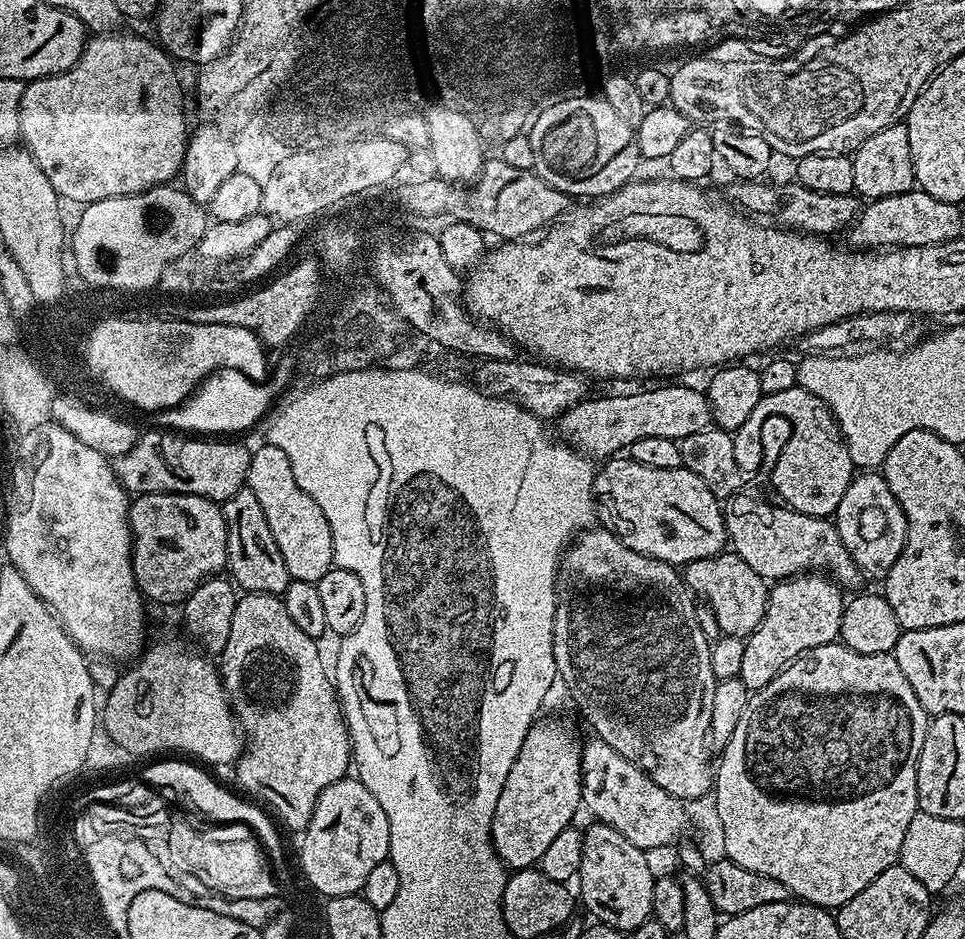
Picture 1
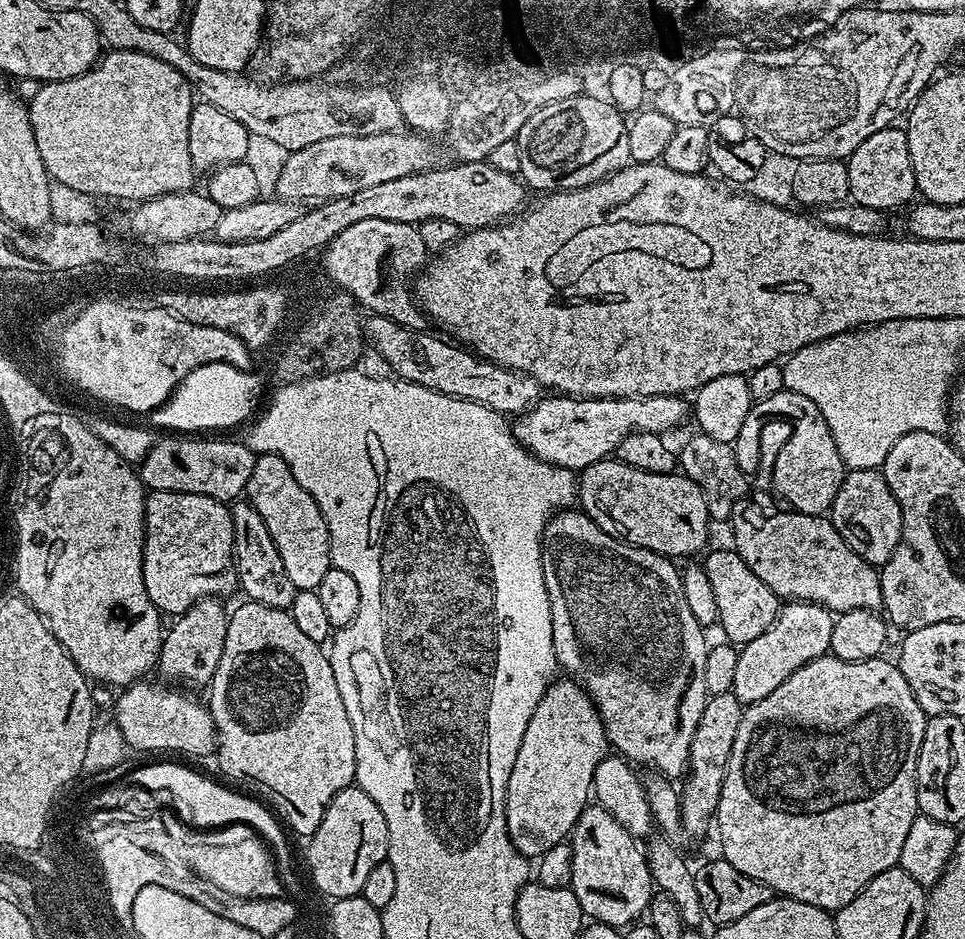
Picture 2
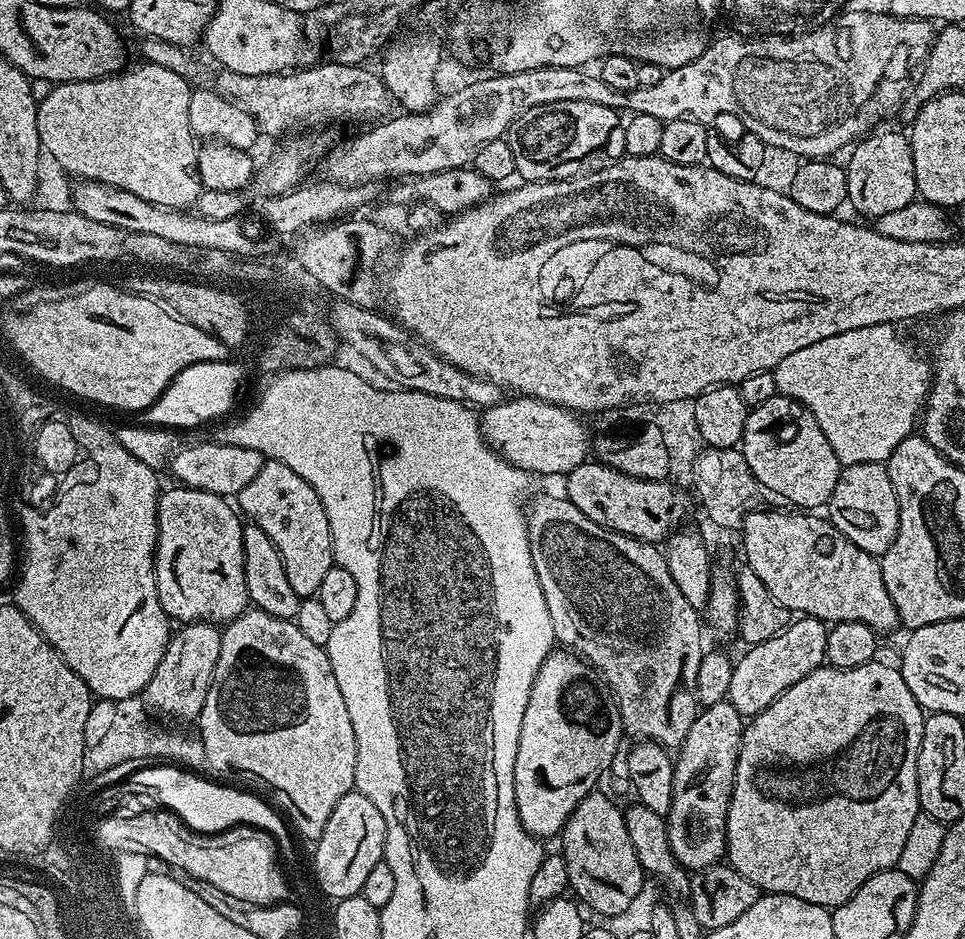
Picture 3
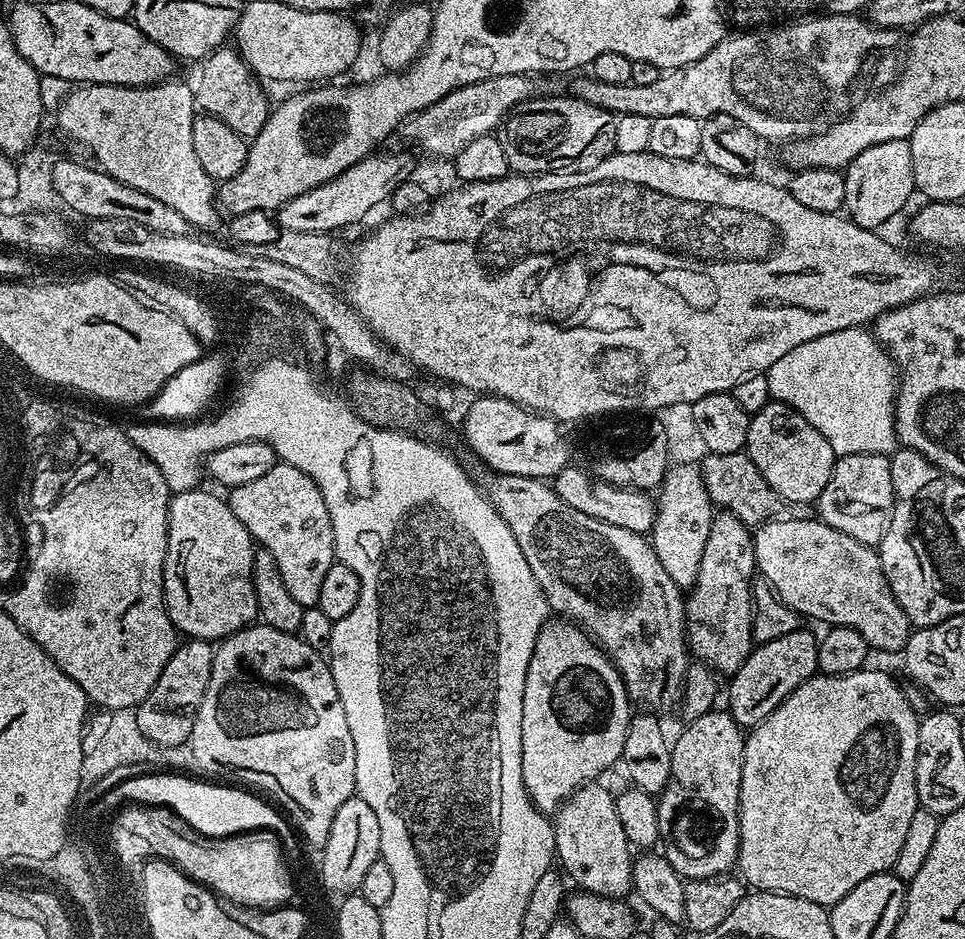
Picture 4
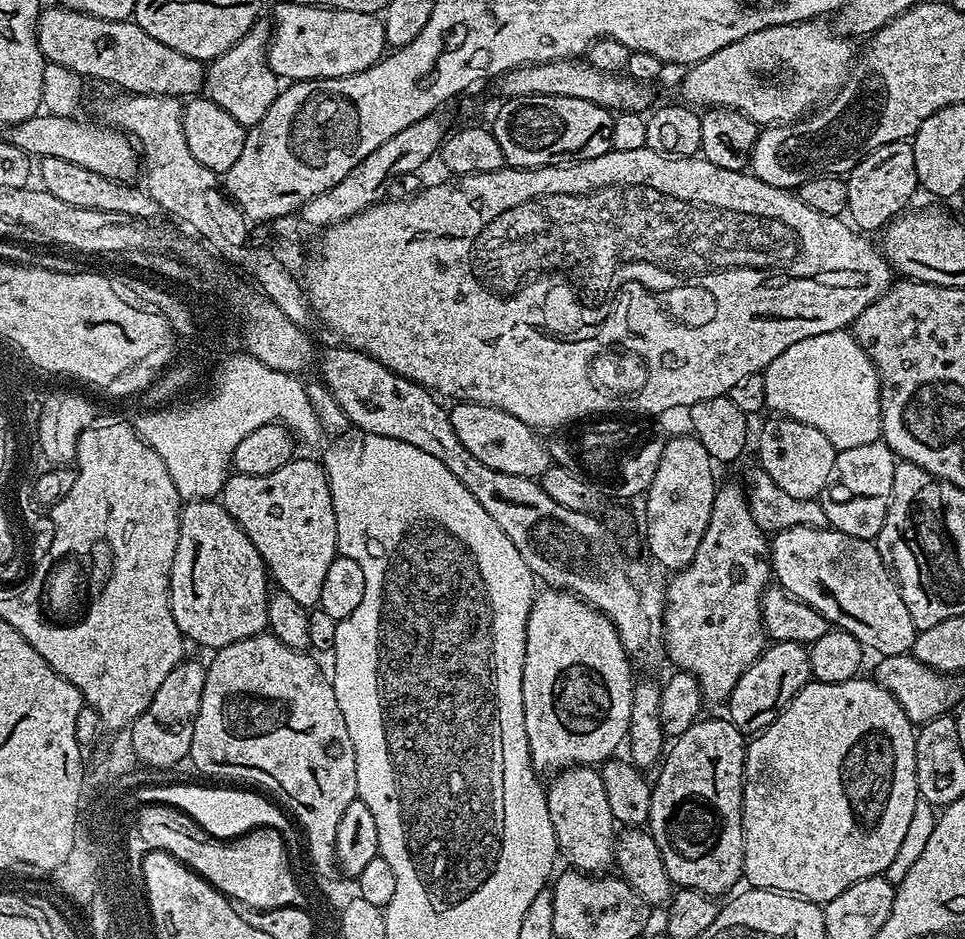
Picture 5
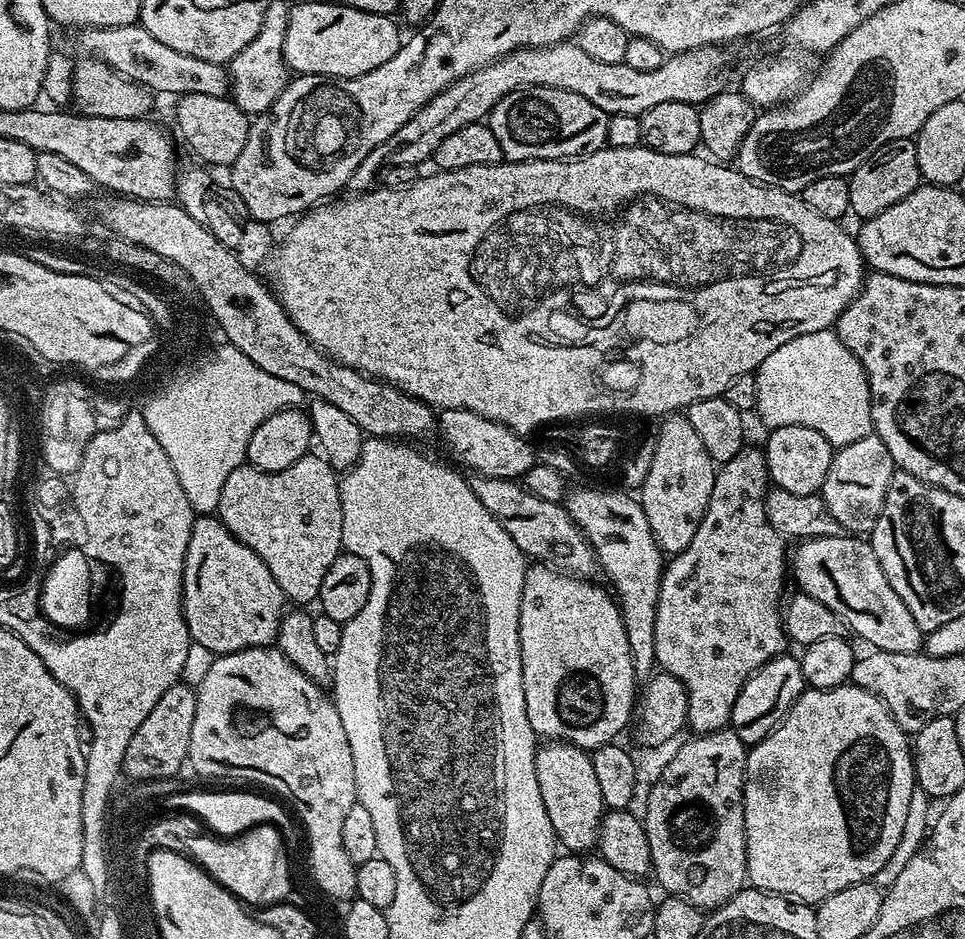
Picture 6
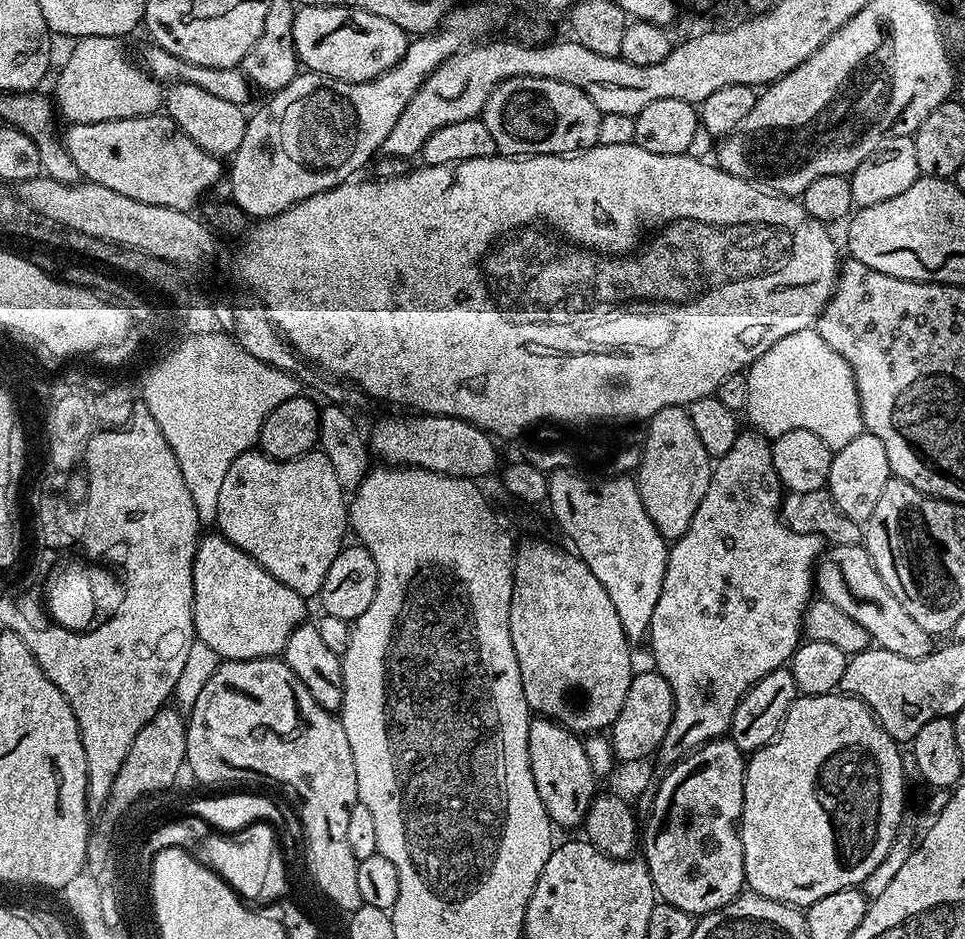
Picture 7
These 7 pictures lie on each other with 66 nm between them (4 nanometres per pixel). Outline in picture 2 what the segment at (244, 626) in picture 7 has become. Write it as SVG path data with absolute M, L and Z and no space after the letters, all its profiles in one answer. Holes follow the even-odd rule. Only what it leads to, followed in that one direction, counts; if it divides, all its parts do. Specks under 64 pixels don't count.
M149 491L144 501L142 574L148 600L172 618L182 616L196 600L235 593L234 522L229 505L202 494Z

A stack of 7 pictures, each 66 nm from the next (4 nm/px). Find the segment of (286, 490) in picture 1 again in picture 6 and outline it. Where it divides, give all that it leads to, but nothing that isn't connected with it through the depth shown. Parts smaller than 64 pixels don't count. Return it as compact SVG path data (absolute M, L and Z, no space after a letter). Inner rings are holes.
M306 455L298 462L294 462L294 466L286 466L286 470L278 470L277 472L263 472L252 467L247 462L241 464L239 468L236 468L230 474L230 478L226 478L226 486L222 486L220 499L216 502L216 512L219 515L220 521L226 526L226 530L230 530L230 534L234 534L234 538L238 538L243 544L250 546L250 550L254 550L254 554L258 554L258 558L262 558L262 562L266 562L270 574L274 574L278 586L282 586L285 597L293 605L308 606L311 600L313 603L319 597L322 590L322 578L326 578L326 570L330 570L330 566L342 554L342 498L340 497L340 480L338 479L338 473L333 470L323 455Z

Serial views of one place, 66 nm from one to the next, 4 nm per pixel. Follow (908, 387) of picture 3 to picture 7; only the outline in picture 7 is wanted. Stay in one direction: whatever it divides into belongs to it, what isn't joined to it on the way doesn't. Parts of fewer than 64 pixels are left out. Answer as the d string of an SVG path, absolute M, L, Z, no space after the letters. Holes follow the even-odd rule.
M815 327L778 338L766 354L748 367L746 375L746 417L763 436L775 438L790 430L810 430L810 434L818 434L828 448L835 450L854 442L864 431L854 374L846 358L832 349Z

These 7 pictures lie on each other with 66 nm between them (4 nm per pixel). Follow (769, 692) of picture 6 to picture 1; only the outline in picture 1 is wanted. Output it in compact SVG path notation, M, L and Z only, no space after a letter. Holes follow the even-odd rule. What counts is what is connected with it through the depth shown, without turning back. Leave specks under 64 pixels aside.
M801 574L790 576L771 585L768 594L768 605L762 622L744 640L742 650L742 670L738 679L745 684L749 690L755 690L766 686L783 670L786 665L792 663L803 654L814 650L814 646L826 646L833 643L840 635L842 626L842 614L846 603L846 596L843 596L841 585L824 574Z

